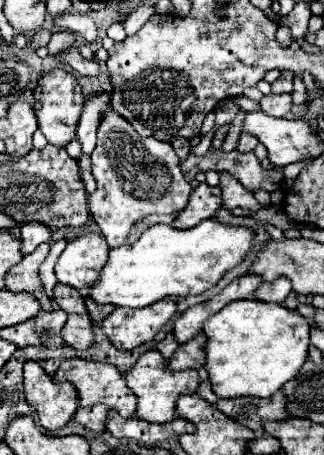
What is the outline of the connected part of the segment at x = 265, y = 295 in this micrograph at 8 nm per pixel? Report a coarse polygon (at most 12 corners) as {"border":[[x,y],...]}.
{"border":[[280,277],[262,283],[254,297],[268,303],[284,303],[292,291],[290,281]]}

